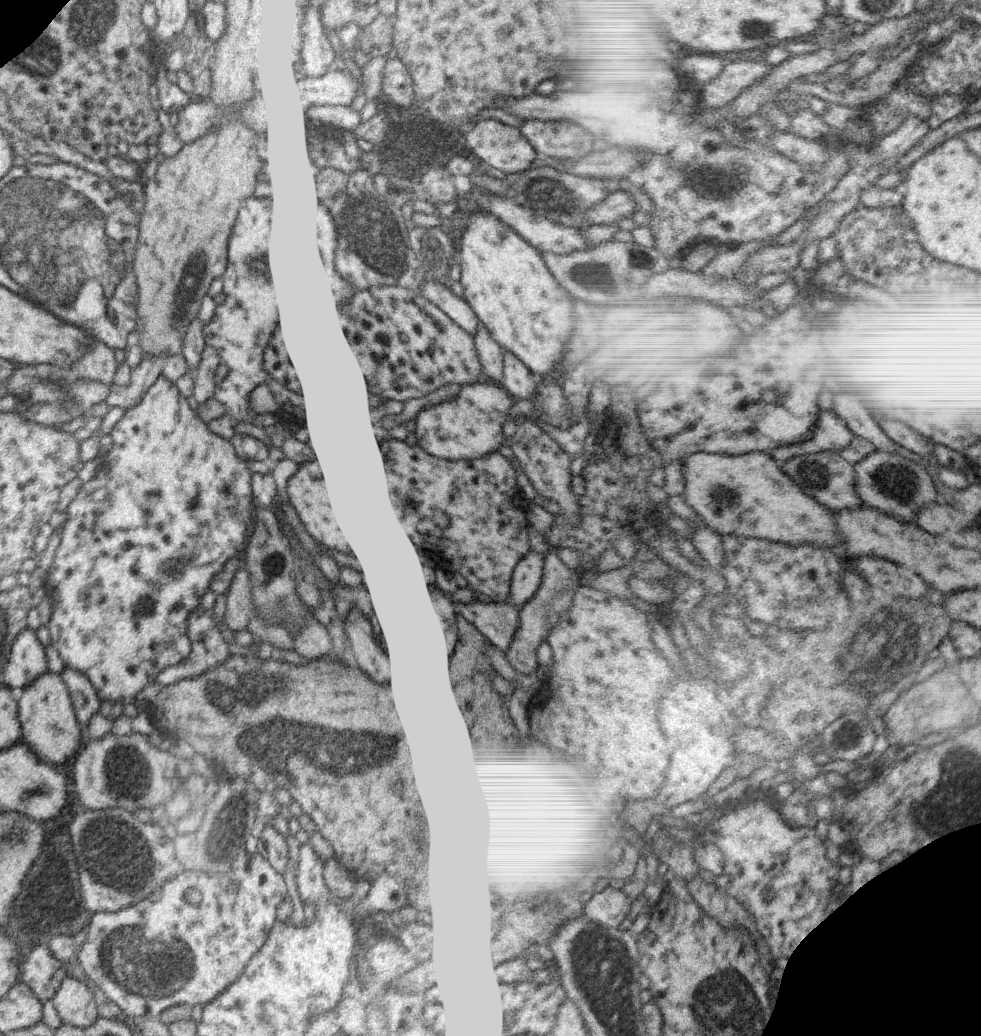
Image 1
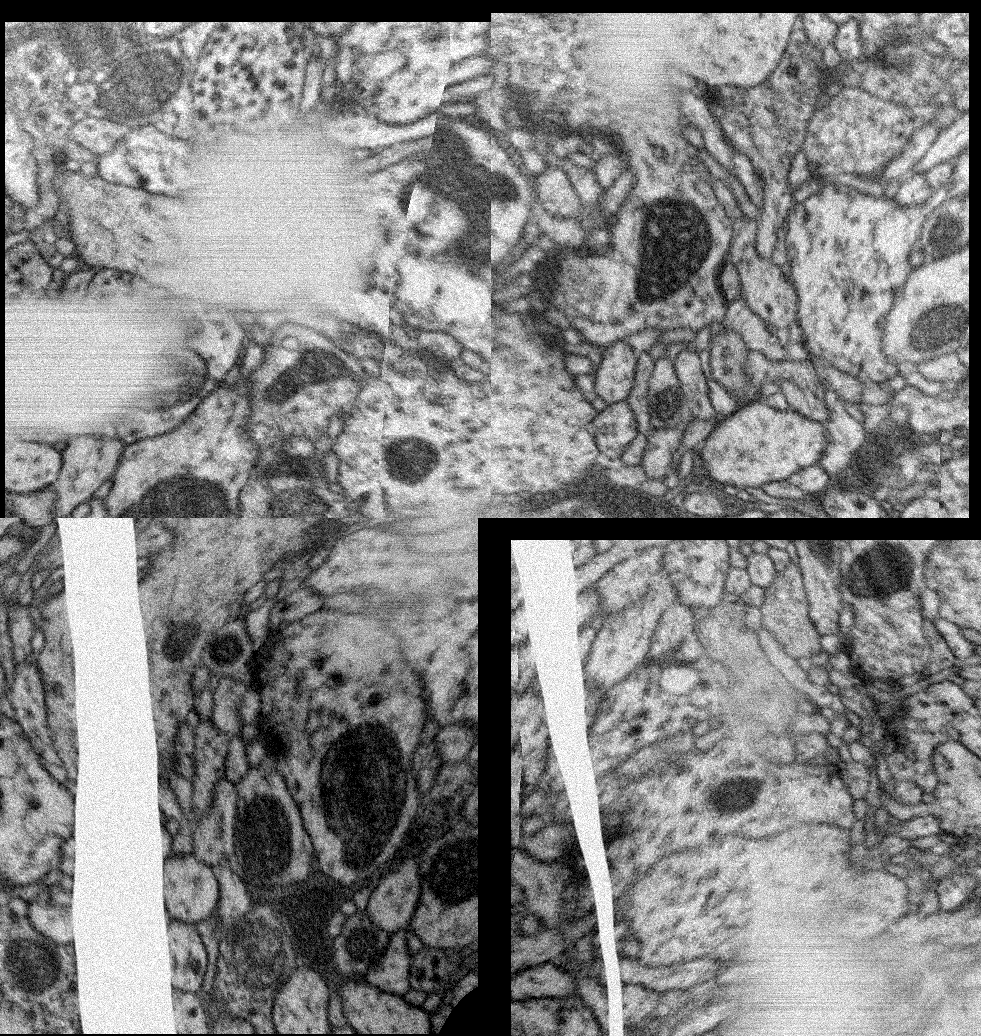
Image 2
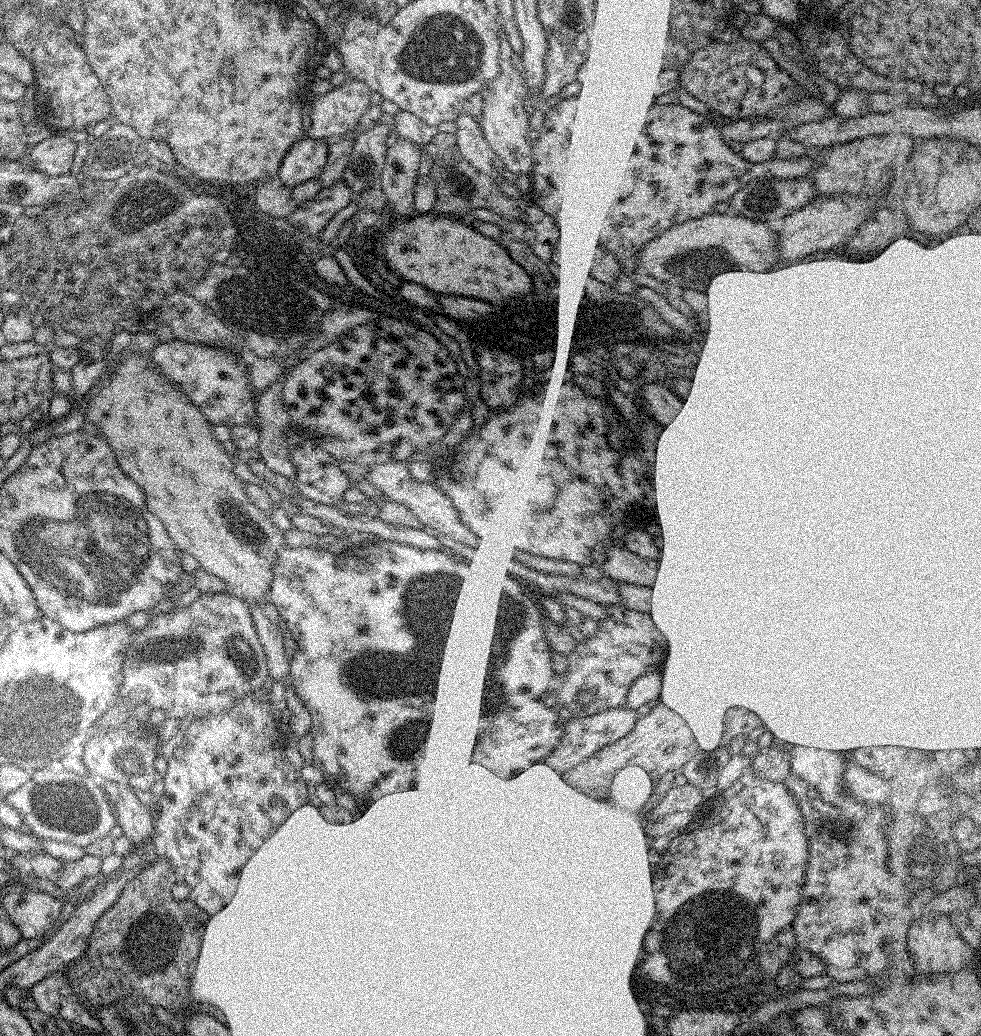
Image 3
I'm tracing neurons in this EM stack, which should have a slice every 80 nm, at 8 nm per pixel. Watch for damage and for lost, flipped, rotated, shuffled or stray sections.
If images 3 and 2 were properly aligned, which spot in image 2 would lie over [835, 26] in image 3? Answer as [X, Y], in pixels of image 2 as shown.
[912, 37]

